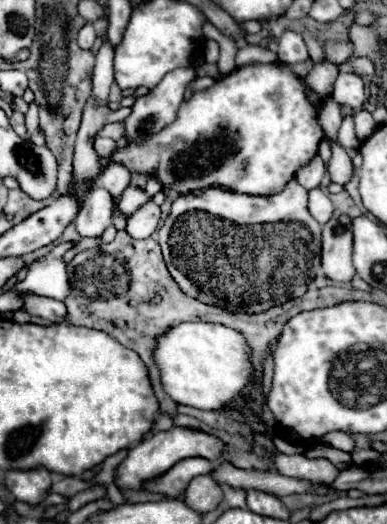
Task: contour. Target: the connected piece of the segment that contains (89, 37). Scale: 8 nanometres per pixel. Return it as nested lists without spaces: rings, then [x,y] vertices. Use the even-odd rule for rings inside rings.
[[[85,24],[85,26],[81,28],[77,40],[79,40],[79,46],[81,46],[81,48],[91,48],[91,46],[95,44],[95,38],[97,38],[97,34],[95,34],[93,24]]]

